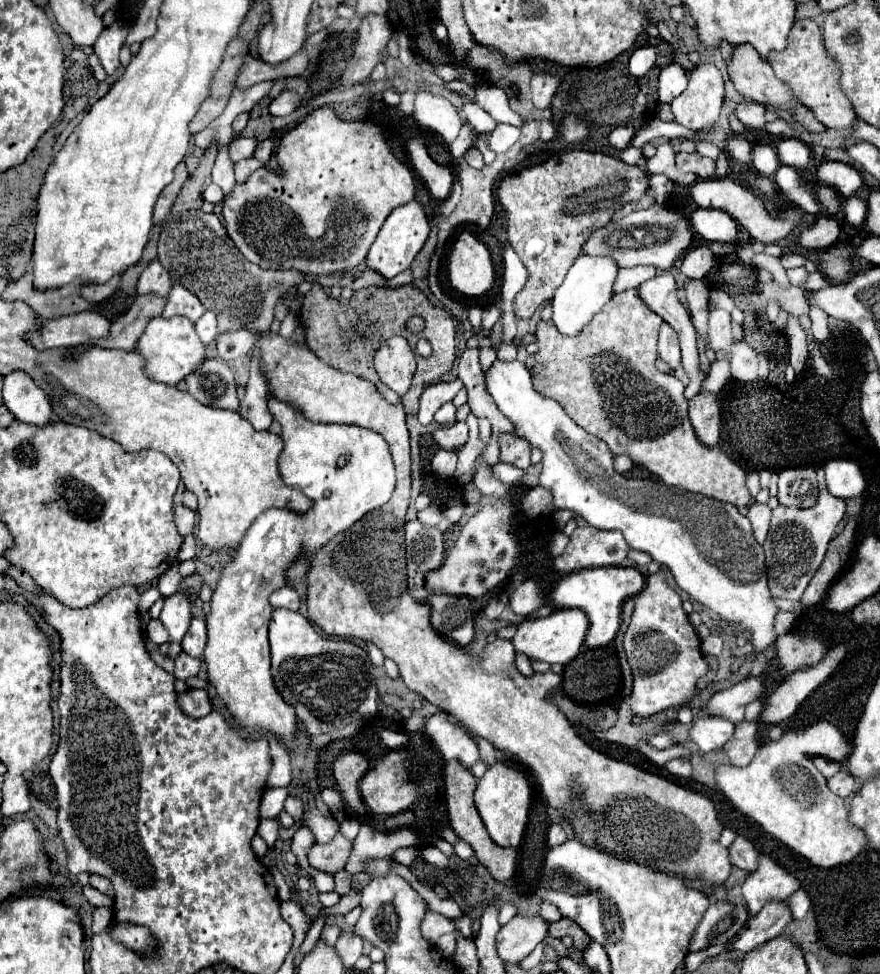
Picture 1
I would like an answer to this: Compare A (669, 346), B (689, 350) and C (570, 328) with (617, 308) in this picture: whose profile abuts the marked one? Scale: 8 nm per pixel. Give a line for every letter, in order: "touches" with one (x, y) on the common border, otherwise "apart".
A: touches (657, 340)
B: touches (648, 307)
C: touches (584, 326)

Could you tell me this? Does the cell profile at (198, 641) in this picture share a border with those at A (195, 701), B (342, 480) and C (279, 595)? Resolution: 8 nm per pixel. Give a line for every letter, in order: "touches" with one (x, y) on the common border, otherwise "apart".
A: apart
B: touches (207, 638)
C: apart

